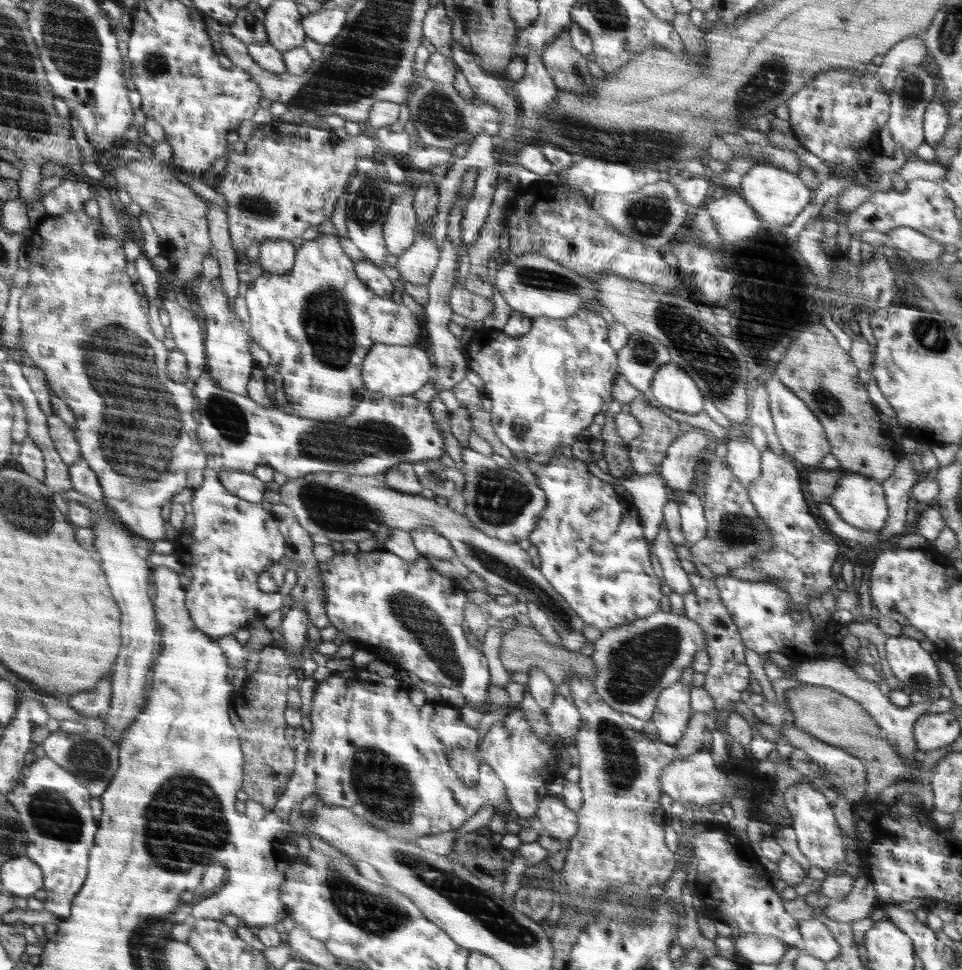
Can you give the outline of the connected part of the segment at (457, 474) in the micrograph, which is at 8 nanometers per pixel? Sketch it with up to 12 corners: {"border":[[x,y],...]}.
{"border":[[438,459],[415,462],[423,488],[449,499],[464,475]]}

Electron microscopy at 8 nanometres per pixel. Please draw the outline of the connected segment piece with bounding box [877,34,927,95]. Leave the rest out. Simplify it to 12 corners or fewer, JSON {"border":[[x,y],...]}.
{"border":[[906,38],[877,66],[884,93],[890,94],[896,74],[927,55],[920,38]]}

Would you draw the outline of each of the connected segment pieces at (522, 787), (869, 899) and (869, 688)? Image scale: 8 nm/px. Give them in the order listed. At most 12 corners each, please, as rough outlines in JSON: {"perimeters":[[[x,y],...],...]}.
{"perimeters":[[[520,708],[494,721],[479,749],[447,751],[468,786],[484,762],[520,818],[536,815],[558,773],[556,748]],[[855,875],[852,890],[823,908],[836,922],[869,916],[877,906],[873,882]],[[838,657],[800,662],[803,685],[856,700],[899,751],[915,762],[915,720],[931,702],[895,706],[877,683]]]}

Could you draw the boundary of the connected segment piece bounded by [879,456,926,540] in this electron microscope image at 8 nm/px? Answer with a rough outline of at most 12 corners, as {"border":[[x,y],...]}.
{"border":[[901,456],[881,482],[889,514],[879,534],[905,533],[912,487],[924,477]]}

